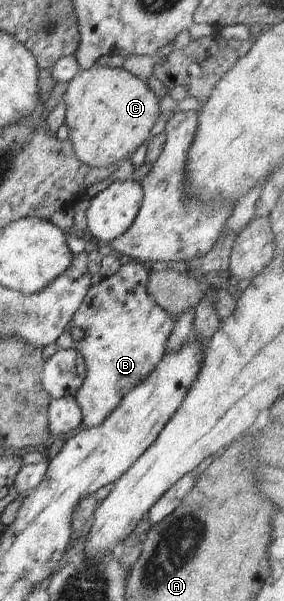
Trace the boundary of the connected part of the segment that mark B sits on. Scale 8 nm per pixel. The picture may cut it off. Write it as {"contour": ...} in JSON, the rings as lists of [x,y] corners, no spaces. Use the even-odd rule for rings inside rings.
{"contour":[[[133,260],[120,265],[116,275],[104,277],[98,285],[91,286],[84,296],[82,305],[73,315],[68,329],[55,342],[58,350],[74,350],[84,358],[85,378],[74,395],[82,411],[83,427],[97,428],[102,425],[118,407],[124,395],[142,383],[166,354],[166,343],[175,325],[175,318],[158,307],[148,295],[146,286],[150,275],[149,268],[140,262]],[[74,327],[84,331],[80,341],[75,341],[70,335]]]}

